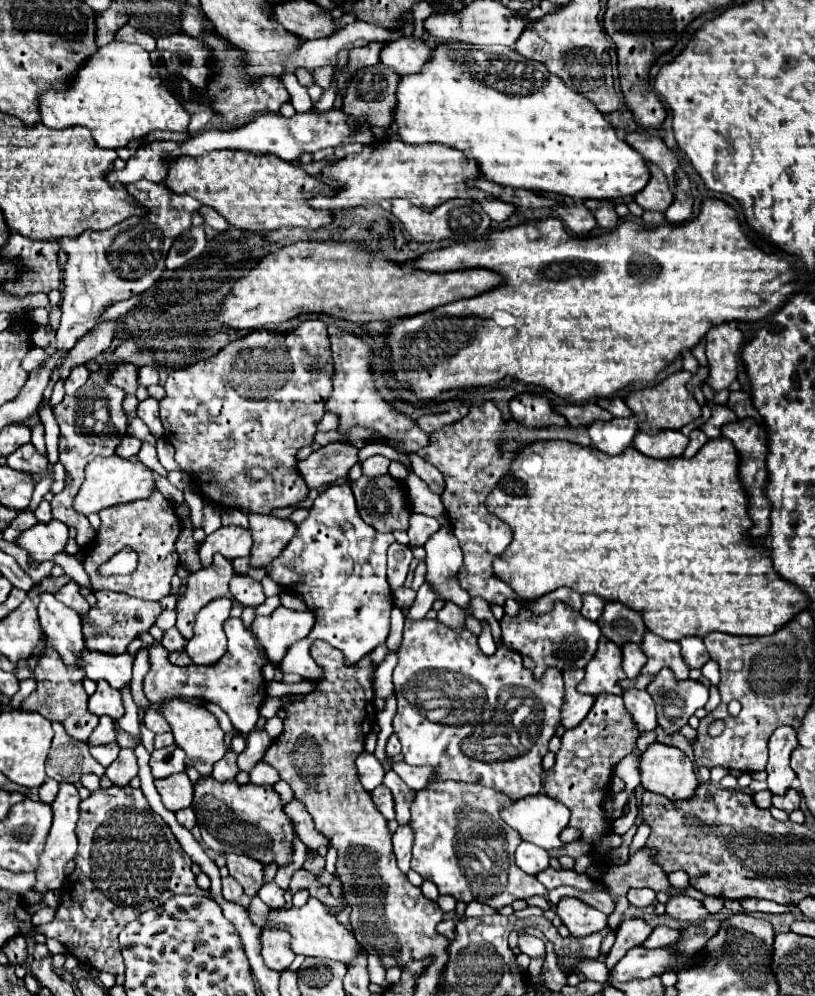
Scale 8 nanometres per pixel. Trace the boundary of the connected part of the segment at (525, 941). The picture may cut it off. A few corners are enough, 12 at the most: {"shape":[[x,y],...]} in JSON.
{"shape":[[520,934],[520,952],[530,958],[544,958],[544,942],[530,934]]}

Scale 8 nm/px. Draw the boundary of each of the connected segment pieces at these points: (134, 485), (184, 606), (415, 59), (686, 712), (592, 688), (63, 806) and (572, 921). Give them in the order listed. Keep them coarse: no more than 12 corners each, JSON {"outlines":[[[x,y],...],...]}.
{"outlines":[[[96,458],[74,500],[80,514],[146,500],[154,476],[142,462]],[[220,554],[190,574],[176,606],[176,628],[192,638],[194,616],[214,598],[230,598],[232,562]],[[412,38],[386,44],[380,60],[400,76],[420,72],[430,48]],[[668,668],[648,684],[666,734],[708,702],[708,688]],[[602,636],[578,690],[622,694],[622,648]],[[60,784],[34,892],[62,888],[76,854],[78,790]],[[564,898],[556,914],[572,936],[608,926],[608,916],[578,898]]]}

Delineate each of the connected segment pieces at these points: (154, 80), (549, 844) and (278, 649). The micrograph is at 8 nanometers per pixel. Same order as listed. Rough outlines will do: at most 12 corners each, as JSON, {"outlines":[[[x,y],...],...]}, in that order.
{"outlines":[[[110,42],[66,90],[40,96],[42,124],[84,126],[100,148],[190,114],[138,44]],[[546,794],[516,800],[500,816],[522,840],[564,846],[570,812]],[[280,606],[252,632],[270,662],[308,636],[316,616]]]}

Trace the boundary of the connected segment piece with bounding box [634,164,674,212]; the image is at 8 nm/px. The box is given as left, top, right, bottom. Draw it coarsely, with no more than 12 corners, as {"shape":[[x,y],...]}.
{"shape":[[652,164],[648,186],[634,196],[644,210],[664,212],[674,194]]}

